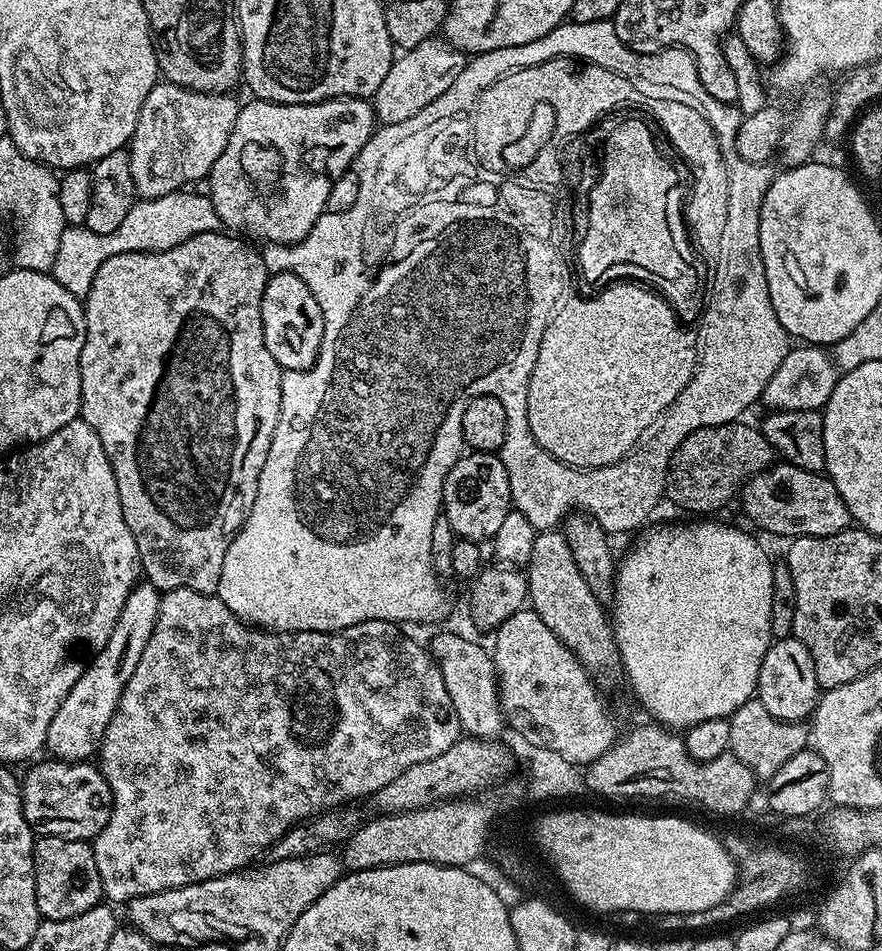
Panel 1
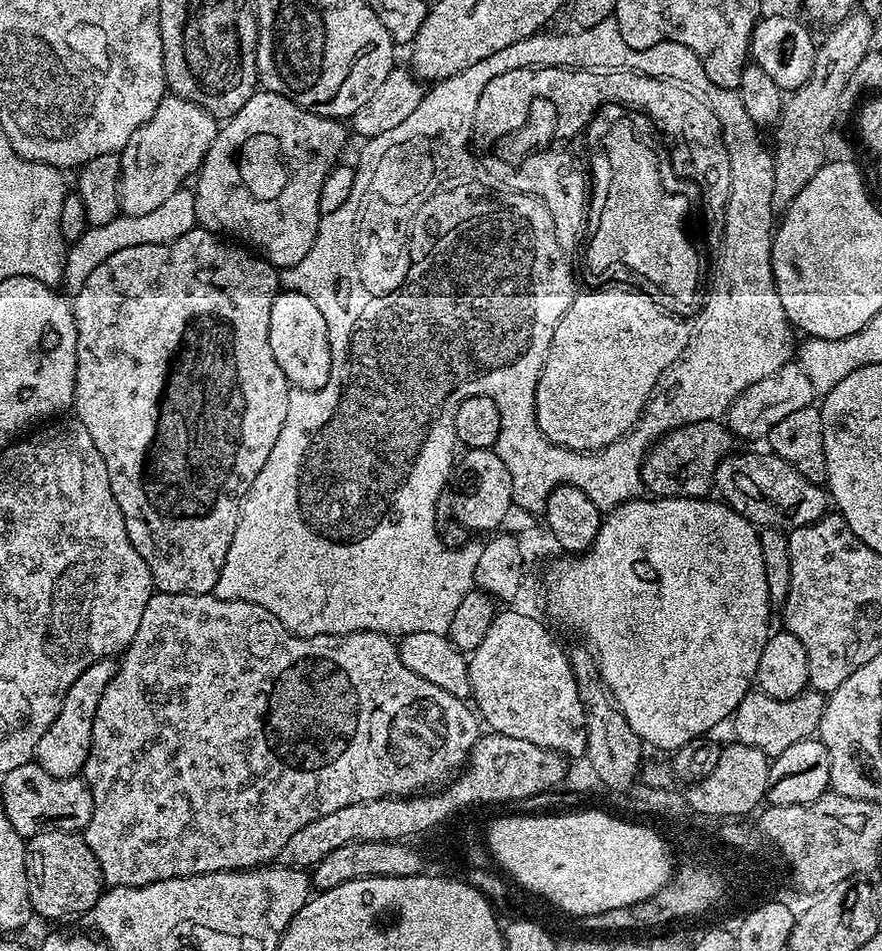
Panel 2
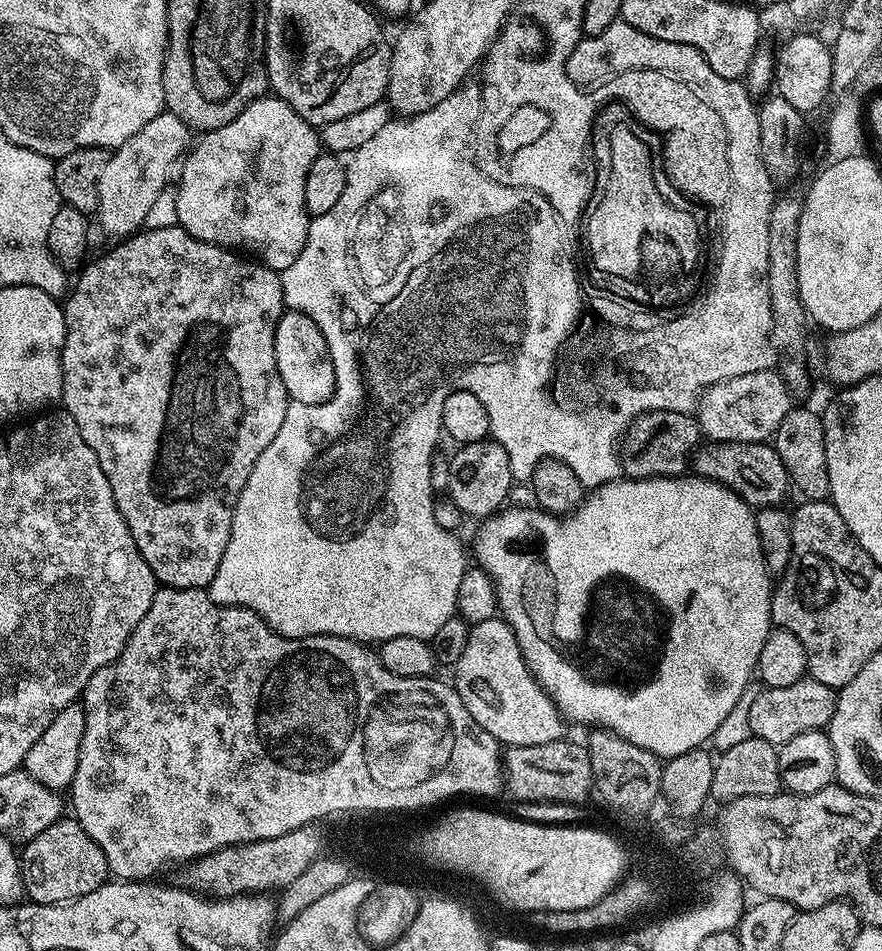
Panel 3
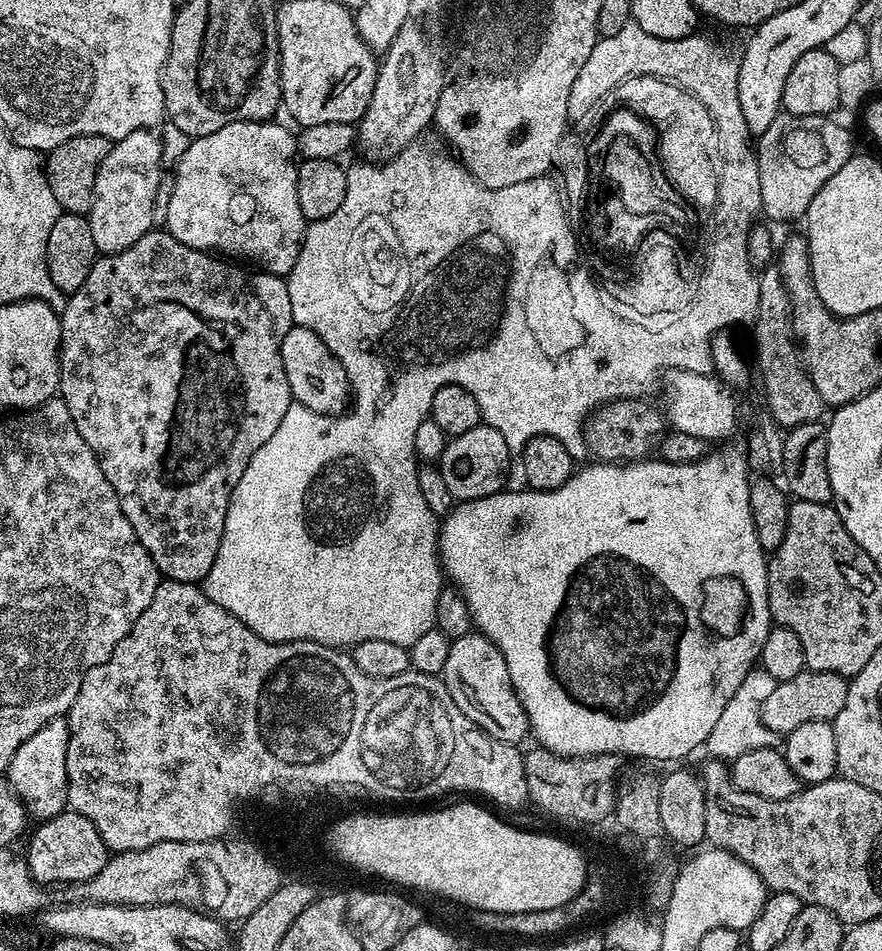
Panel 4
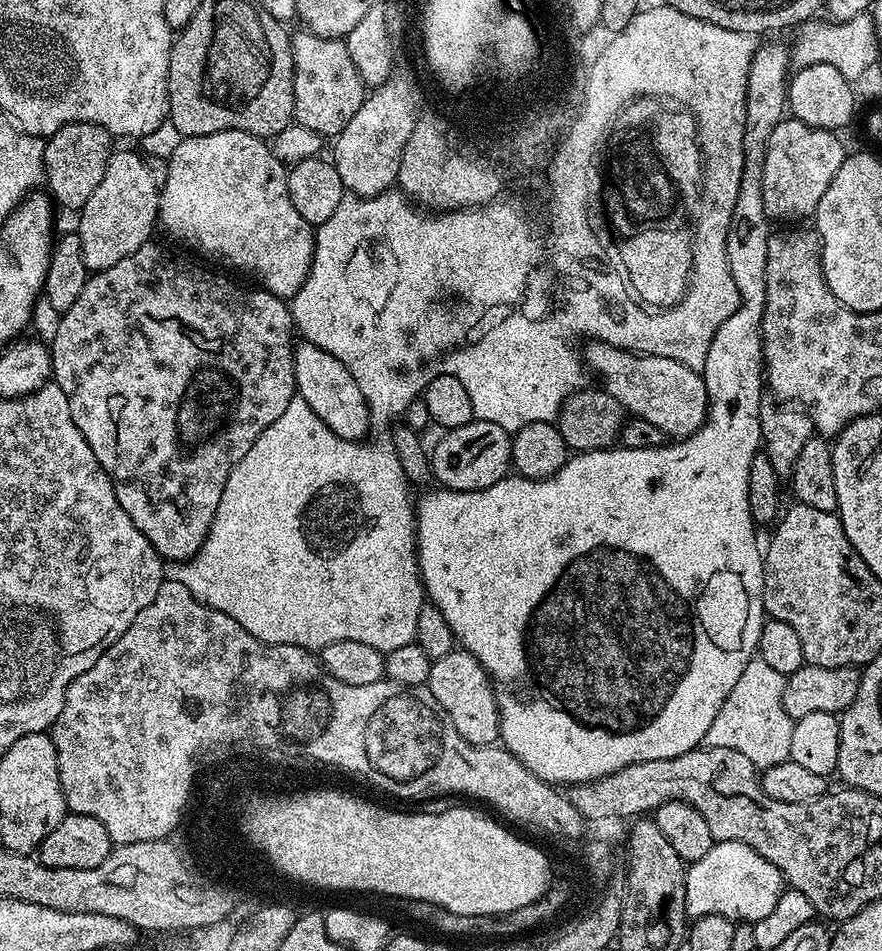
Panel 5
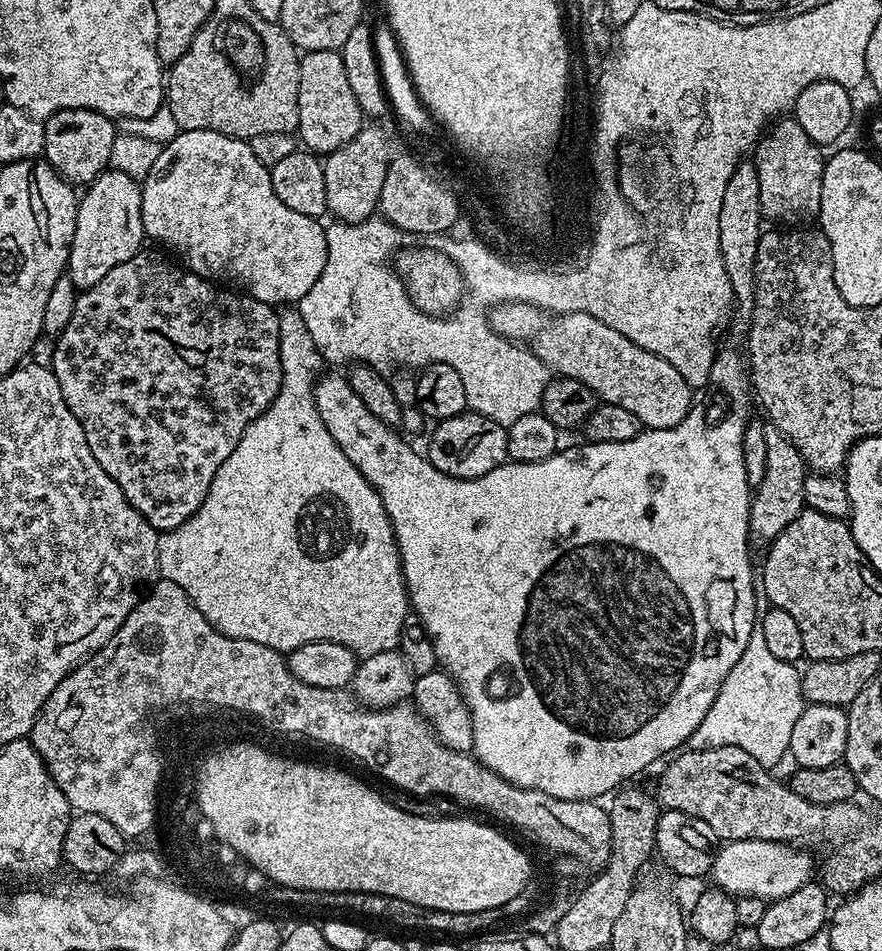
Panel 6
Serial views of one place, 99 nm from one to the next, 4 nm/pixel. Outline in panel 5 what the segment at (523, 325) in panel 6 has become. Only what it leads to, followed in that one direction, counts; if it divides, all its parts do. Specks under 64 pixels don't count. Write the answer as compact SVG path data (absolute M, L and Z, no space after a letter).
M592 340L582 348L582 360L597 376L610 398L618 398L625 413L635 419L651 422L669 438L683 438L694 434L704 424L708 413L708 391L704 377L697 369L674 358L645 356L628 352L625 348L610 346L605 340Z

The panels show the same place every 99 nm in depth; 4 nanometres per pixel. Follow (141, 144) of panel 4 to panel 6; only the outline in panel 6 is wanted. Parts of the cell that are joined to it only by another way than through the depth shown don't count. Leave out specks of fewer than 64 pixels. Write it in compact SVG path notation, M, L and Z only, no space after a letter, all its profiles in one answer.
M105 170L83 189L76 205L76 225L74 226L74 242L70 246L70 258L66 275L74 282L77 290L83 290L90 286L98 286L114 266L134 258L136 252L141 251L146 237L142 226L142 194L141 185L130 174Z

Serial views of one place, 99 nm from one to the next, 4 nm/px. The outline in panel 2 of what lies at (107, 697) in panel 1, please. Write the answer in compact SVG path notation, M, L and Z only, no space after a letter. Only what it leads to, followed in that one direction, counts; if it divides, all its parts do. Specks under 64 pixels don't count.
M109 658L92 664L78 679L74 686L66 690L66 702L62 702L62 710L58 710L58 718L50 722L50 730L42 734L36 747L35 763L46 770L46 774L54 774L54 778L70 778L80 776L84 771L84 763L90 754L90 738L94 730L94 714L98 714L98 702L102 698L102 690L110 682L113 672L116 670L117 661Z

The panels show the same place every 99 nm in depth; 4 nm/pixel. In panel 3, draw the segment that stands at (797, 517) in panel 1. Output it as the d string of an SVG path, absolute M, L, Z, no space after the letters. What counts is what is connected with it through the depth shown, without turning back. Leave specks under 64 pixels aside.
M704 442L693 452L690 468L704 480L713 480L724 488L729 488L754 510L783 505L783 500L787 498L788 492L790 493L786 466L782 458L778 458L775 447L768 442Z

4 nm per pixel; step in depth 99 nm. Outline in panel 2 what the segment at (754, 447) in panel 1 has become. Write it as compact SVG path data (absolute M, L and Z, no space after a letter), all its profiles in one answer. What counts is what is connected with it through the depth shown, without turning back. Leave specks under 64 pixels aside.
M720 420L694 422L667 432L648 449L640 467L645 489L656 498L677 496L699 500L707 497L713 491L718 466L733 451L732 443L732 432L727 423Z

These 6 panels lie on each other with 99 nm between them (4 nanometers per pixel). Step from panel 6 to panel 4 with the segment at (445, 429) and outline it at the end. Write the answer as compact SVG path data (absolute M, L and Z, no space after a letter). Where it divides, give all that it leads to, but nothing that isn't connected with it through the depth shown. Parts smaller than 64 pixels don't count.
M481 423L466 434L458 434L447 441L444 453L440 456L438 467L446 486L450 486L453 501L477 500L501 491L505 487L504 479L508 476L510 453L506 438L498 434L496 428Z

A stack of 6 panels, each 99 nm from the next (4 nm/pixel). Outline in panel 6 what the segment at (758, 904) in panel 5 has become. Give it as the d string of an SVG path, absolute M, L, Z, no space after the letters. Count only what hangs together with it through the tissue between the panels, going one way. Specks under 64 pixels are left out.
M729 840L716 853L710 880L733 898L752 896L765 902L786 898L786 894L794 894L798 886L813 879L812 856L804 851L808 850L782 840Z

